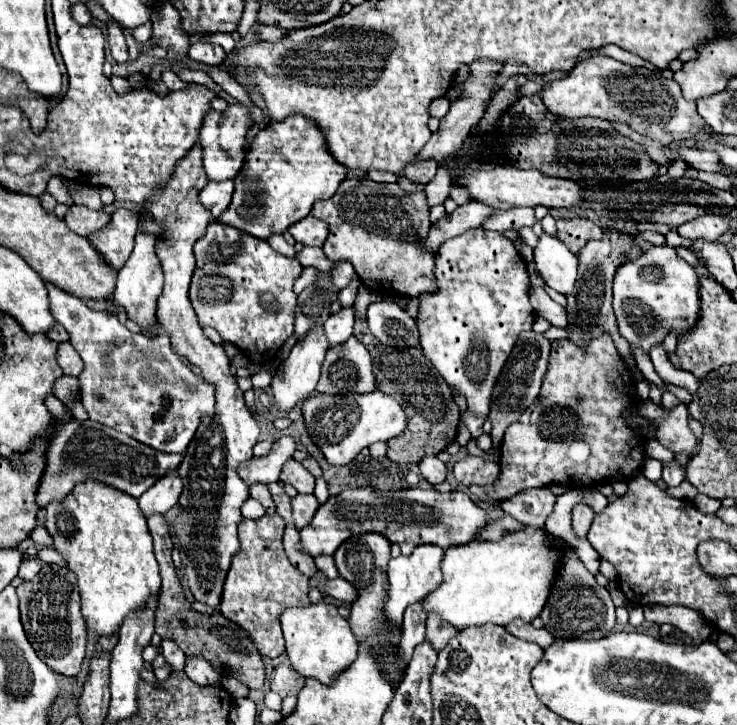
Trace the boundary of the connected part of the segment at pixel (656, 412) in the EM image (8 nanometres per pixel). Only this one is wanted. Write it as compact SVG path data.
M651 400L641 404L641 416L657 422L657 440L675 454L695 456L697 438L687 426L687 404L677 404L673 410L663 412L663 406L655 406Z

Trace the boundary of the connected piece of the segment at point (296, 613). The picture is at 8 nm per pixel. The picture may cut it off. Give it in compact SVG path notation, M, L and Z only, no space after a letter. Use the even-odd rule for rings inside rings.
M319 600L307 606L293 606L281 614L281 628L287 642L287 654L291 666L301 676L313 676L323 684L329 684L341 668L347 668L357 658L357 640L345 618L339 616L337 606Z

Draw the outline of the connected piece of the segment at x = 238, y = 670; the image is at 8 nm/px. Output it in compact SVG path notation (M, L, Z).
M151 516L147 520L147 526L149 526L149 532L153 536L155 558L159 562L161 578L163 578L163 586L161 586L159 602L157 602L157 612L155 612L155 632L165 640L173 640L185 652L187 658L195 658L195 656L205 658L209 664L213 664L213 668L219 674L235 676L237 680L241 680L249 688L263 688L265 664L263 664L263 656L259 654L249 632L239 628L235 622L227 620L221 612L199 614L199 612L191 610L189 602L185 600L181 582L177 578L175 566L171 560L173 540L171 540L171 530L169 530L167 520L163 516Z

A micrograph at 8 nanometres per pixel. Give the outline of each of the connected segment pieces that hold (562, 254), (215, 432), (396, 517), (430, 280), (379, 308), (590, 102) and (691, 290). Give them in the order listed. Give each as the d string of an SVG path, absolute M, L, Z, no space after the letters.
M539 236L533 256L537 272L553 290L561 294L569 294L569 290L573 290L577 276L577 256L571 254L571 250L557 236Z
M195 144L189 150L189 156L185 156L185 160L177 164L173 180L169 180L169 184L161 192L157 192L157 196L142 205L117 201L117 208L136 212L149 211L163 228L163 234L157 242L157 258L165 272L165 286L157 298L157 320L173 338L173 350L179 356L185 356L191 364L199 366L205 380L209 380L217 388L217 416L201 422L201 428L197 428L197 434L191 440L179 466L183 492L179 496L179 514L173 520L179 550L187 560L183 570L191 594L195 596L195 600L217 608L221 604L221 592L231 560L241 550L241 544L237 540L237 524L243 516L239 508L249 498L249 486L239 476L239 464L251 460L251 450L259 436L259 424L245 406L243 392L239 390L235 376L231 376L229 372L229 358L223 346L213 344L203 334L189 300L189 284L195 268L193 246L205 234L207 224L213 220L211 212L197 200L205 184L205 172L201 172L201 148L197 148Z
M357 488L329 496L329 500L317 508L313 520L301 528L299 534L301 550L311 558L333 556L343 540L361 532L381 532L385 538L389 538L389 542L401 546L403 556L409 556L421 544L435 544L447 550L451 546L463 546L473 540L481 540L481 532L485 530L487 522L487 512L463 492L443 494L433 488L409 488L391 494L377 494Z
M347 178L339 184L339 190L329 200L313 204L311 214L329 224L329 236L323 244L323 252L329 260L349 260L363 286L377 290L381 296L407 296L433 294L437 290L435 278L435 252L427 252L425 240L431 228L429 204L425 192L405 192L397 184L377 184L369 178Z
M391 298L373 302L367 310L367 322L371 332L387 346L393 348L419 346L417 322Z
M591 56L579 62L571 70L571 76L547 84L545 90L541 92L541 98L545 106L557 116L567 116L567 118L595 116L603 120L625 122L635 132L657 138L663 144L679 142L687 136L695 136L697 132L701 132L699 142L715 140L703 128L703 120L697 114L695 102L685 100L681 96L681 88L677 82L667 80L661 72L653 72L645 66L633 68L609 56Z
M651 246L641 258L619 266L613 280L613 310L619 334L643 352L661 344L669 332L685 334L695 328L701 314L699 276L693 266L677 256L675 248Z

